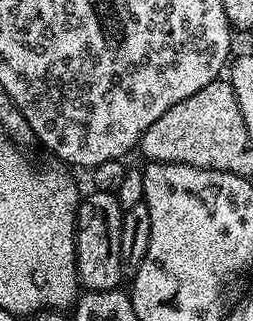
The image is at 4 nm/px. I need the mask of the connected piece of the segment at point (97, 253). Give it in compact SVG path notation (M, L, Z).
M108 190L89 191L90 195L83 197L78 203L78 221L74 228L74 251L76 252L76 266L78 280L83 291L117 290L123 284L124 271L120 256L120 228L122 227L123 208L118 202L117 193Z

